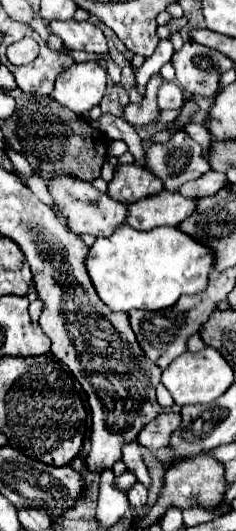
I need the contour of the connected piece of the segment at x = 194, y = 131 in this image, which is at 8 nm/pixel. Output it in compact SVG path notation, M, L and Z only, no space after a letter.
M189 124L189 126L185 128L185 132L187 132L193 140L197 140L197 142L201 144L201 148L203 148L203 152L205 152L205 158L207 158L207 152L209 152L211 142L213 142L213 136L209 136L207 128L201 126L201 124Z

